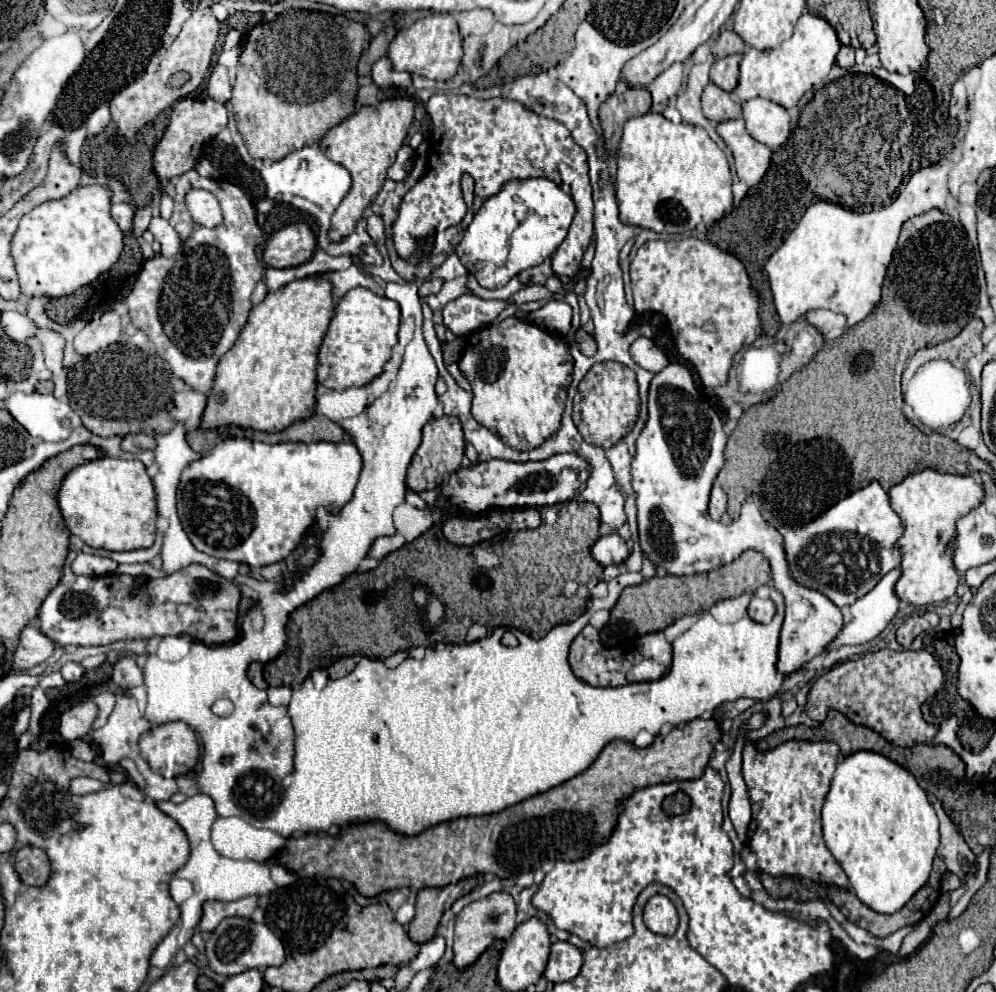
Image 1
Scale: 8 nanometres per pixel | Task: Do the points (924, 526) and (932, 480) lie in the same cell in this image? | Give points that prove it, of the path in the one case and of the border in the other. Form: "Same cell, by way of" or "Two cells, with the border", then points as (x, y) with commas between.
Same cell, by way of (935, 505)

